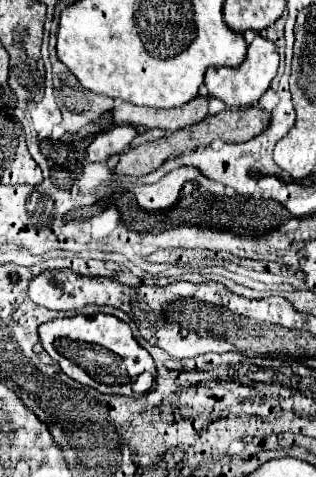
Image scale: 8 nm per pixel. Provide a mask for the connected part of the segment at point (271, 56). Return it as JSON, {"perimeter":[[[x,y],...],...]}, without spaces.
{"perimeter":[[[257,34],[255,40],[249,44],[247,56],[241,66],[237,66],[237,68],[209,68],[205,72],[205,88],[211,98],[219,98],[221,102],[227,104],[227,108],[247,108],[247,106],[257,104],[257,100],[267,92],[271,80],[277,74],[277,66],[279,66],[277,46],[271,40]]]}

